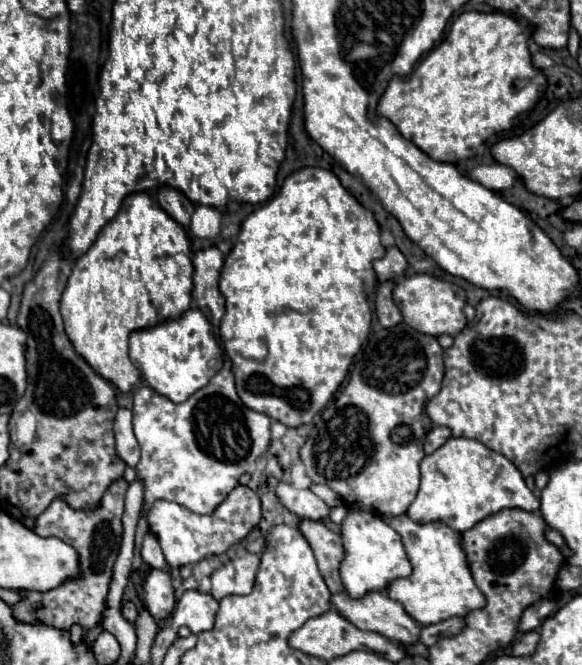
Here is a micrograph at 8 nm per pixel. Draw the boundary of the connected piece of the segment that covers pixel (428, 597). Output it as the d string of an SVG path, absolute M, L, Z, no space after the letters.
M405 515L389 517L385 521L401 535L407 557L413 565L411 577L389 583L387 595L393 601L399 601L419 625L433 625L451 617L465 617L469 611L485 605L485 597L471 577L465 551L459 543L459 533L445 523L417 525Z

